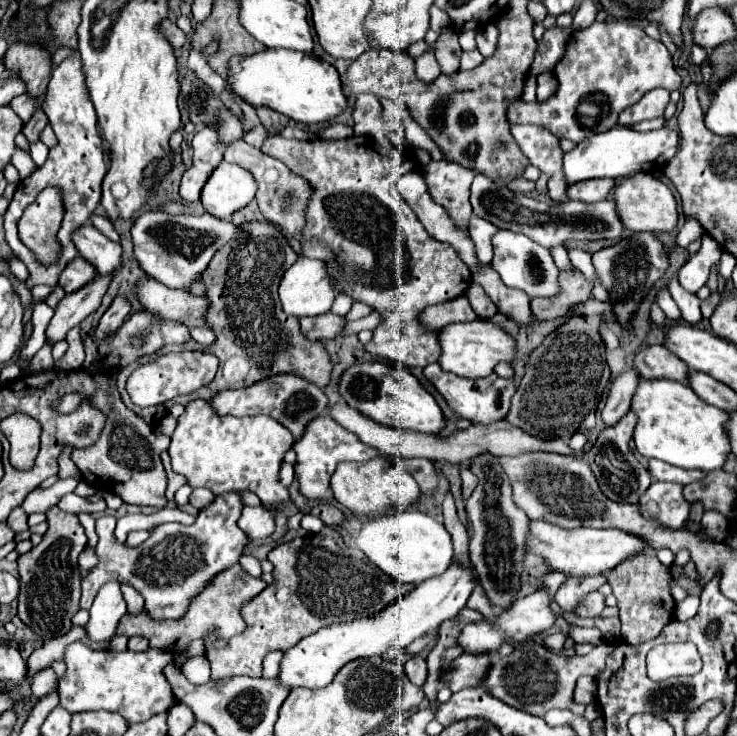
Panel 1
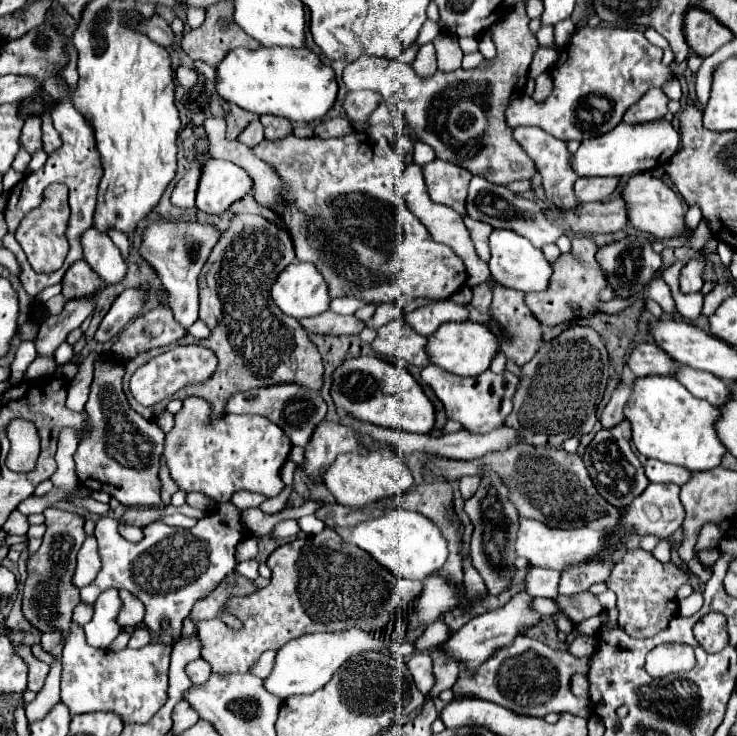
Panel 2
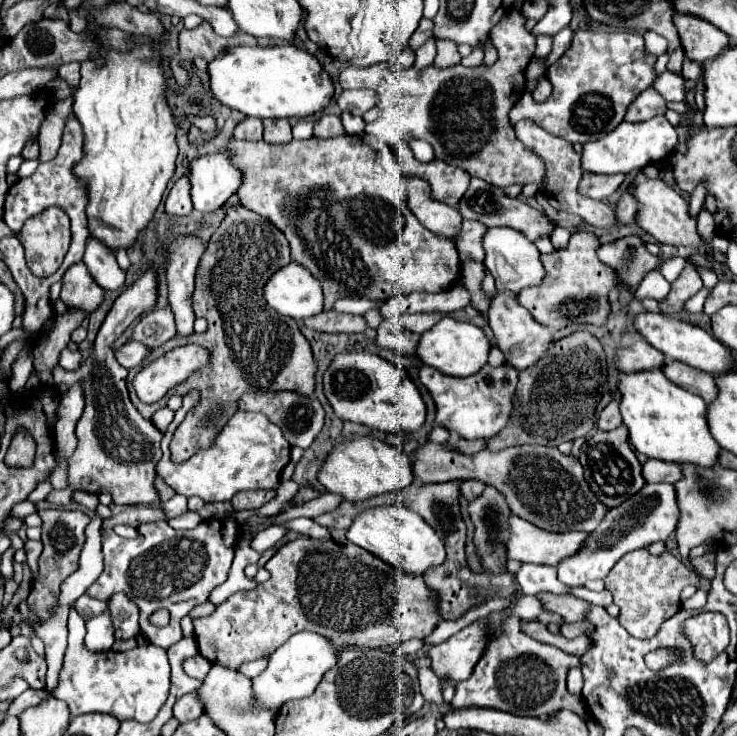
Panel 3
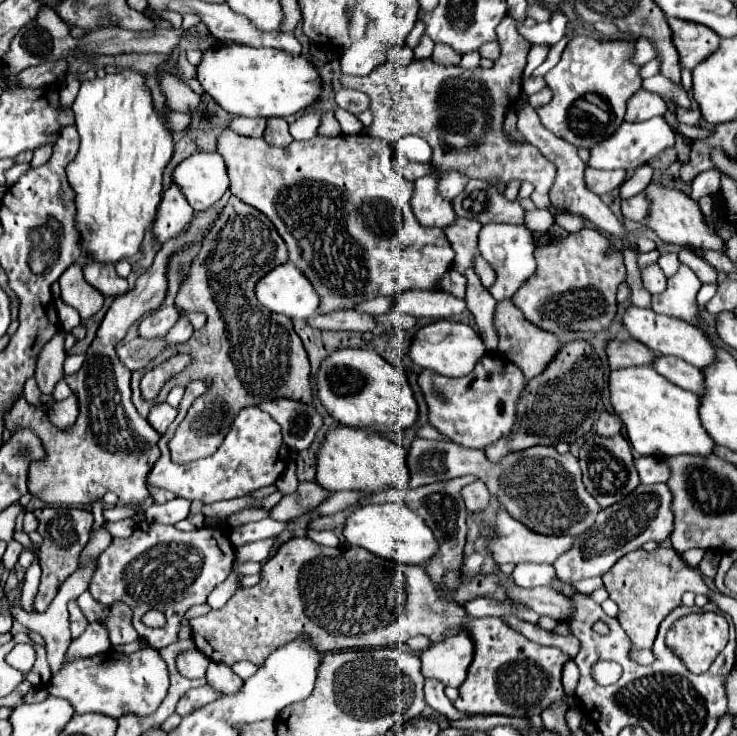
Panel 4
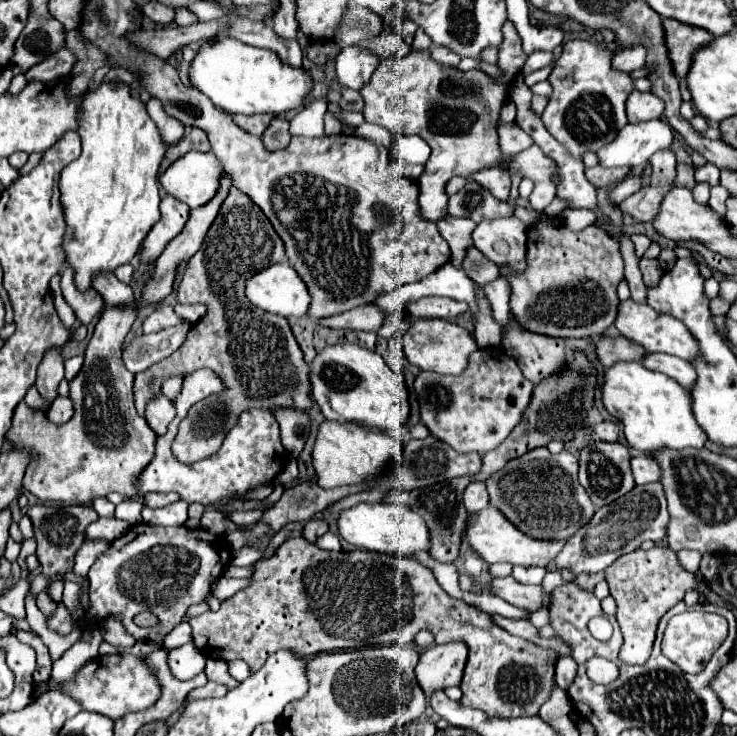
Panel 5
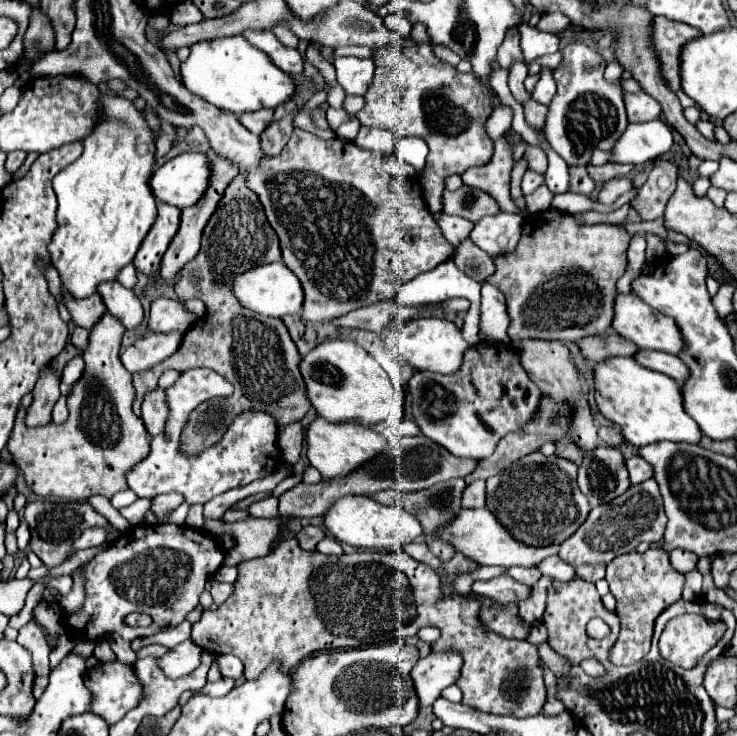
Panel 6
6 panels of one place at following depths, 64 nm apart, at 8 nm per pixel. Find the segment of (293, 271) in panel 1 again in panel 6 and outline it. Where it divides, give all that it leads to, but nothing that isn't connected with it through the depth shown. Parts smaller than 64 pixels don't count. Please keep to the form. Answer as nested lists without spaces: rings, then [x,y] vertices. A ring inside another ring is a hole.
[[[272,262],[272,264],[262,264],[258,268],[252,268],[248,272],[236,274],[232,278],[232,292],[238,296],[238,302],[264,316],[286,316],[286,314],[296,314],[302,308],[302,286],[300,280],[286,268],[284,262]]]

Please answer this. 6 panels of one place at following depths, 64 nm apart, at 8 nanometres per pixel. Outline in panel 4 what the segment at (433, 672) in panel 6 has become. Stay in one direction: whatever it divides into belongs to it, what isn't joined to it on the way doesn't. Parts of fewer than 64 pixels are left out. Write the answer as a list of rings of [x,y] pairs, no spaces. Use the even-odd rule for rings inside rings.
[[[466,632],[432,644],[422,652],[422,676],[434,678],[444,686],[460,686],[472,662],[474,644]]]

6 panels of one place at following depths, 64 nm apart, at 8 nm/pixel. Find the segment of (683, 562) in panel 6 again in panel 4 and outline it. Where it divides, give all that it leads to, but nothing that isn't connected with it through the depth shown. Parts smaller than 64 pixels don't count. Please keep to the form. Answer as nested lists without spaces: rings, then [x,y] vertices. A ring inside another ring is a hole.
[[[693,548],[684,552],[684,554],[682,554],[682,558],[684,558],[684,560],[686,560],[686,562],[692,566],[692,568],[696,568],[696,566],[698,566],[699,562],[704,557],[705,552],[706,550],[704,549]]]

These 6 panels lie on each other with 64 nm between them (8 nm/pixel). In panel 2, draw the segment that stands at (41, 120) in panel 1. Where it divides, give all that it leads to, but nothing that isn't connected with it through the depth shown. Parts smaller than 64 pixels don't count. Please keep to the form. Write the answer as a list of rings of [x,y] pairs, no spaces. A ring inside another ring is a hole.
[[[34,116],[32,120],[28,118],[24,128],[22,128],[22,146],[26,148],[28,154],[34,154],[42,148],[40,140],[40,116]]]

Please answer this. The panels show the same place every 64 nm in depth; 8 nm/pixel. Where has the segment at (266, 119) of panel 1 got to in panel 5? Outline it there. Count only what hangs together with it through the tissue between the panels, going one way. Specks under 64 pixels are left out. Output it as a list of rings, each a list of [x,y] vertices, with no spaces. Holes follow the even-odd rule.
[[[274,118],[270,122],[270,126],[266,128],[266,132],[262,134],[262,142],[266,146],[266,150],[282,150],[288,146],[290,142],[290,130],[288,130],[290,122],[286,118]]]

